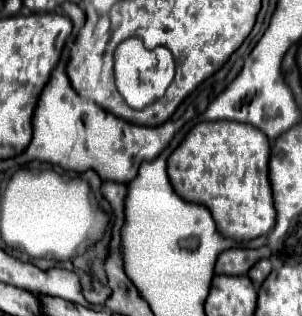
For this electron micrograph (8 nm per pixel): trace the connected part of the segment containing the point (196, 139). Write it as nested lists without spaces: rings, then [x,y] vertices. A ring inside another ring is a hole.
[[[232,120],[200,122],[168,158],[168,176],[184,200],[210,208],[224,236],[242,242],[266,236],[276,222],[268,158],[270,140],[252,124]]]

